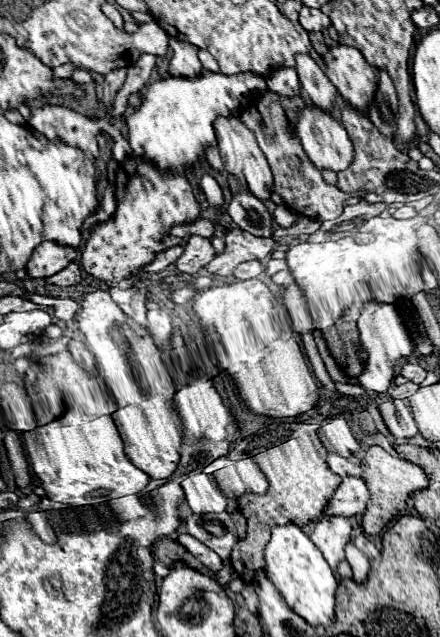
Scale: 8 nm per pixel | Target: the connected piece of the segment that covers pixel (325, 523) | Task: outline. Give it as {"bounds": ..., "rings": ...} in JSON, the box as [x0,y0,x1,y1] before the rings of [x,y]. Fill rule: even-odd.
{"bounds":[310,517,352,571],"rings":[[[320,517],[310,531],[312,543],[322,551],[324,559],[336,571],[336,565],[344,559],[344,547],[352,535],[352,521],[348,517]]]}

